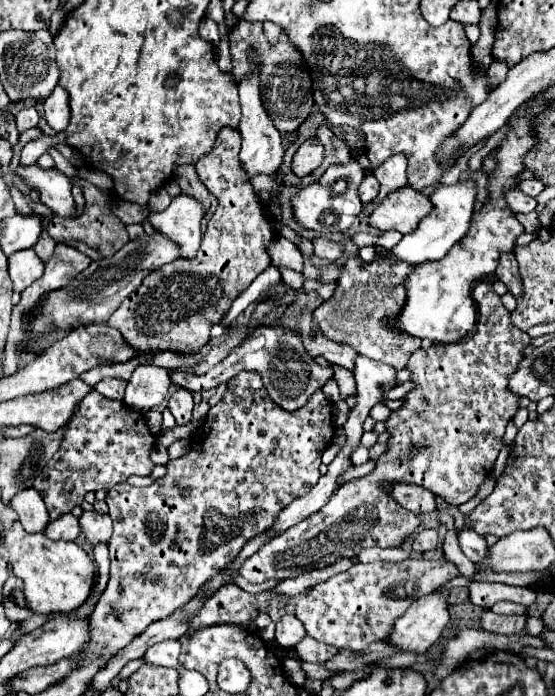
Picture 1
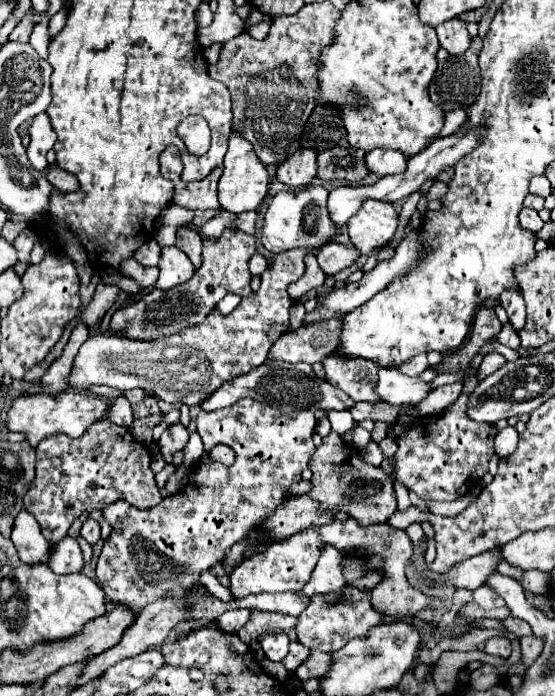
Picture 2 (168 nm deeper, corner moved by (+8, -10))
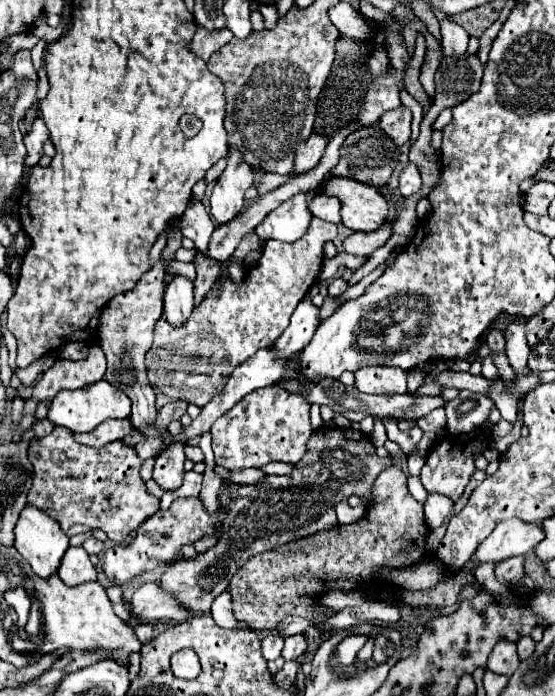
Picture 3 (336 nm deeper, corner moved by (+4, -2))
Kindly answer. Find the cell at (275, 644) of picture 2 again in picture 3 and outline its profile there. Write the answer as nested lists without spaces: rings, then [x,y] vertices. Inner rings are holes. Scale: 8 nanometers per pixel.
[[[269,633],[269,635],[261,641],[263,657],[265,657],[267,661],[277,659],[277,657],[281,655],[281,651],[283,651],[283,641],[285,641],[285,639],[283,639],[279,633]]]

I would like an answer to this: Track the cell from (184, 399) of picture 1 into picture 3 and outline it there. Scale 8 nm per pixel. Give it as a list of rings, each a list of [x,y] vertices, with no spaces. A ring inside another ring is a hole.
[[[171,443],[163,455],[159,455],[155,469],[153,469],[153,479],[163,487],[163,489],[175,489],[183,481],[183,463],[185,463],[185,453],[179,443]]]

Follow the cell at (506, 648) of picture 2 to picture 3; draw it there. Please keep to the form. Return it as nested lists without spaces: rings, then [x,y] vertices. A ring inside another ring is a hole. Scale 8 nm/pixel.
[[[501,639],[491,655],[489,655],[489,661],[487,661],[487,667],[493,671],[493,673],[499,673],[499,675],[513,675],[519,667],[521,659],[517,655],[517,645],[515,643],[507,643],[507,639]]]

